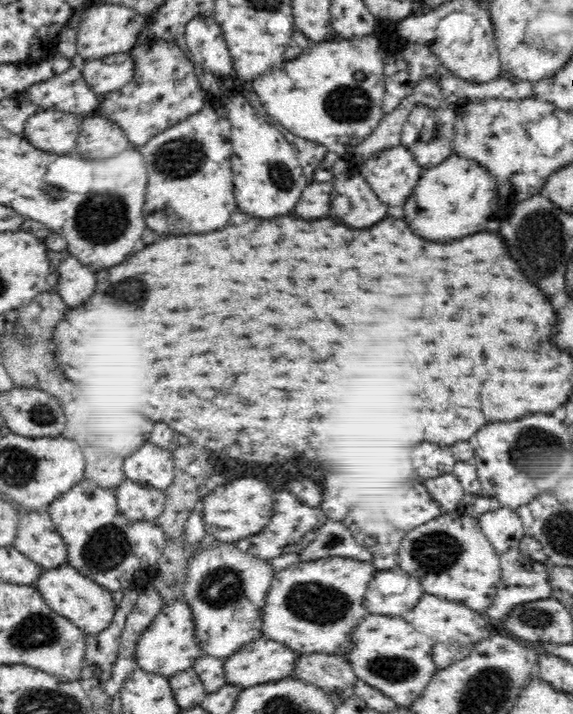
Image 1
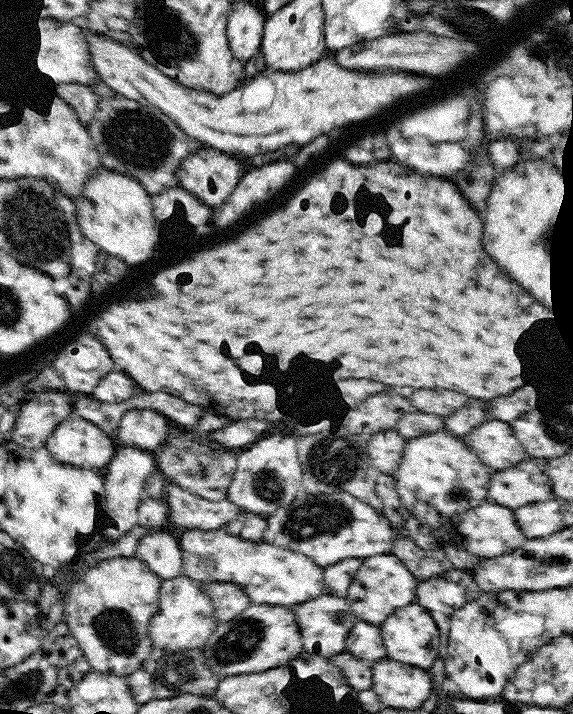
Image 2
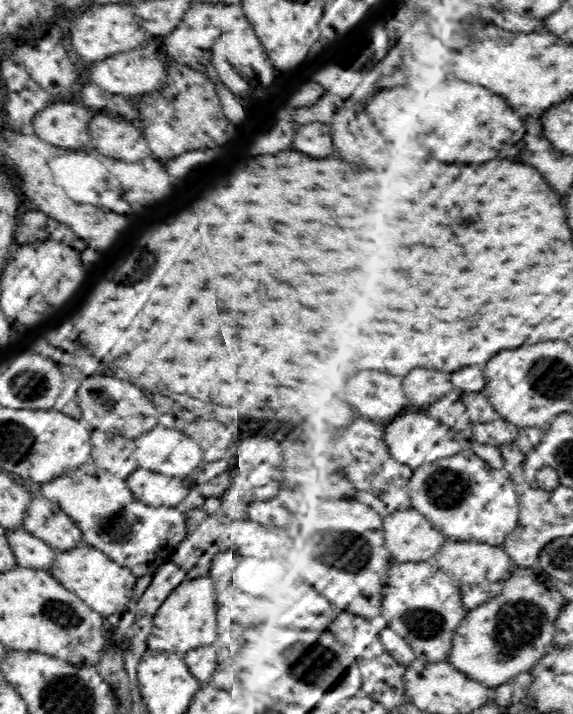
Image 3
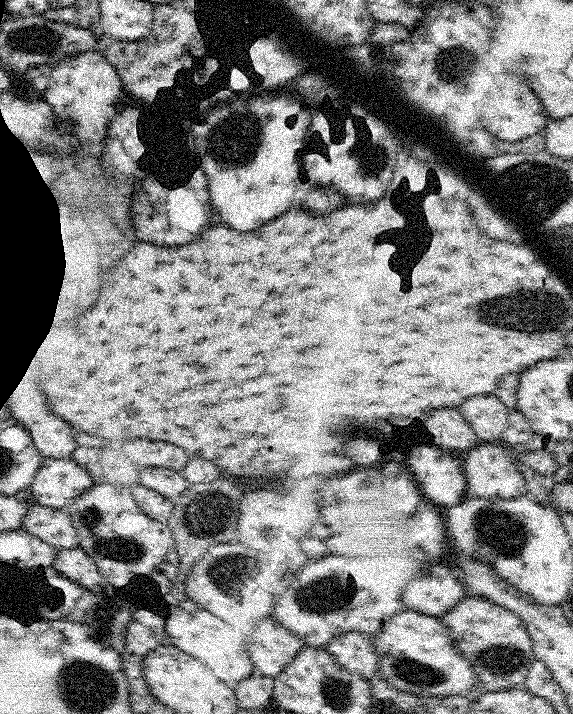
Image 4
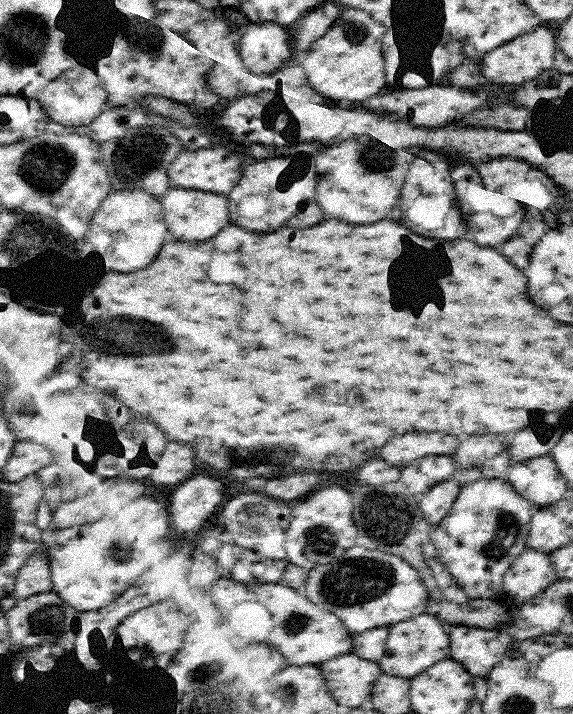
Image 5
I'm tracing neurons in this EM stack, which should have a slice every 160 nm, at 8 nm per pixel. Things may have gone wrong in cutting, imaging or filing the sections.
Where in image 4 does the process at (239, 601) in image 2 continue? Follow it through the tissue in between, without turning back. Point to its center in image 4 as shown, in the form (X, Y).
(355, 653)

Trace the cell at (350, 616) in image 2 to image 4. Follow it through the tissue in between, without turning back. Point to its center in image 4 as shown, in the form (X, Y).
(276, 645)

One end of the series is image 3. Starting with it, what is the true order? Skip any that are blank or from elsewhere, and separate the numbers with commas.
3, 1, 4, 5, 2

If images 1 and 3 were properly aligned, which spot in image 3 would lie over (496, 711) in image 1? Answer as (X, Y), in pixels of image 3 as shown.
(518, 658)

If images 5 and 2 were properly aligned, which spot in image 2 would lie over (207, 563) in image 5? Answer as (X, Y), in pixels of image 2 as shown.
(149, 496)

